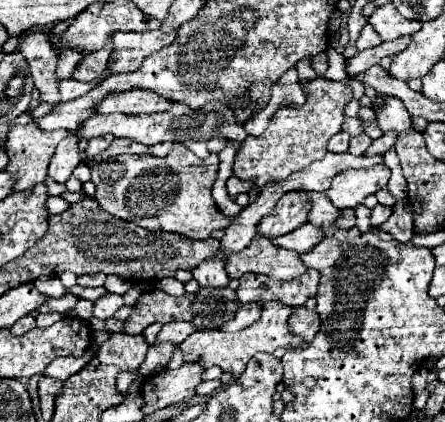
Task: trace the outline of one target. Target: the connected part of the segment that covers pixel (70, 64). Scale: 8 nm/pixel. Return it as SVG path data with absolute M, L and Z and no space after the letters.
M63 49L59 55L59 65L57 65L59 79L69 79L73 75L79 59L83 59L83 57L85 57L85 53L81 53L81 51L65 51Z

